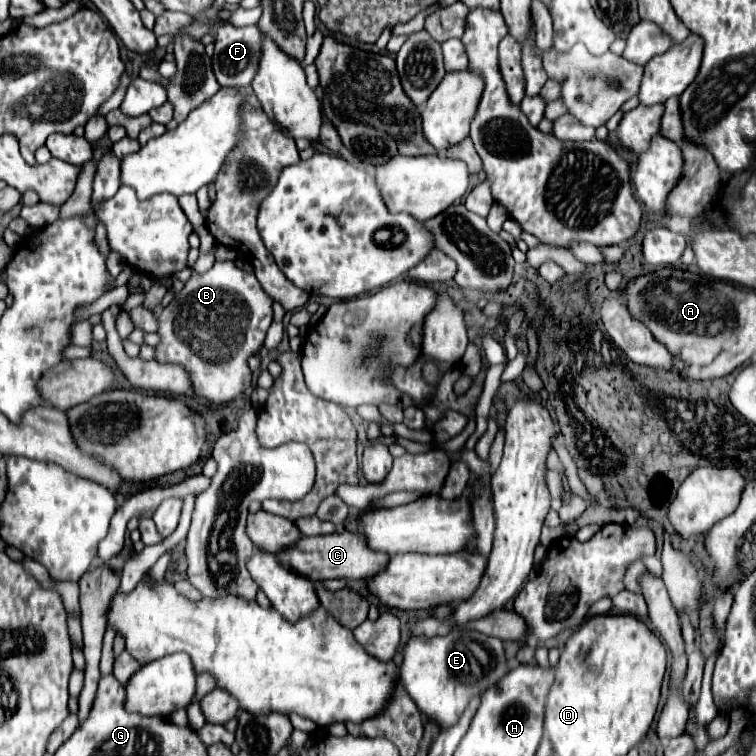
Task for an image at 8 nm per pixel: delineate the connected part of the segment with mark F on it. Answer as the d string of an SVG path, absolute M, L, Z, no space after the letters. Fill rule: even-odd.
M224 25L214 43L212 69L222 87L250 85L260 61L260 33L256 25Z

